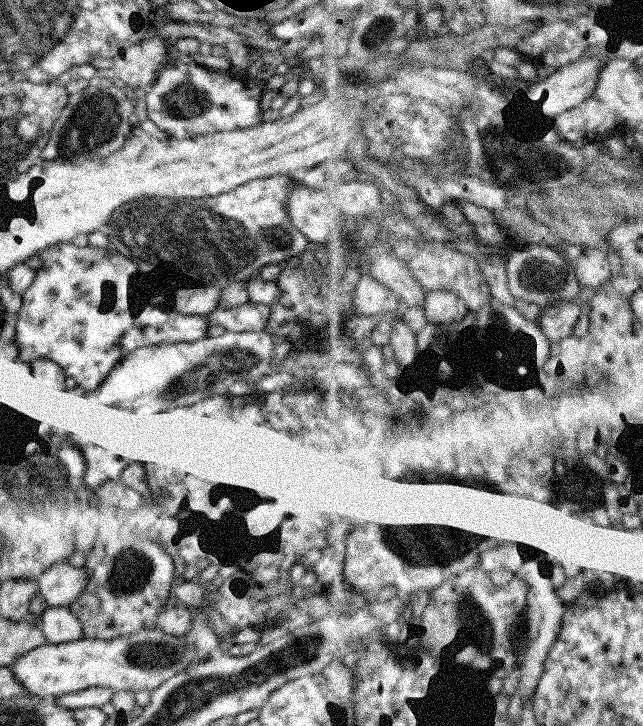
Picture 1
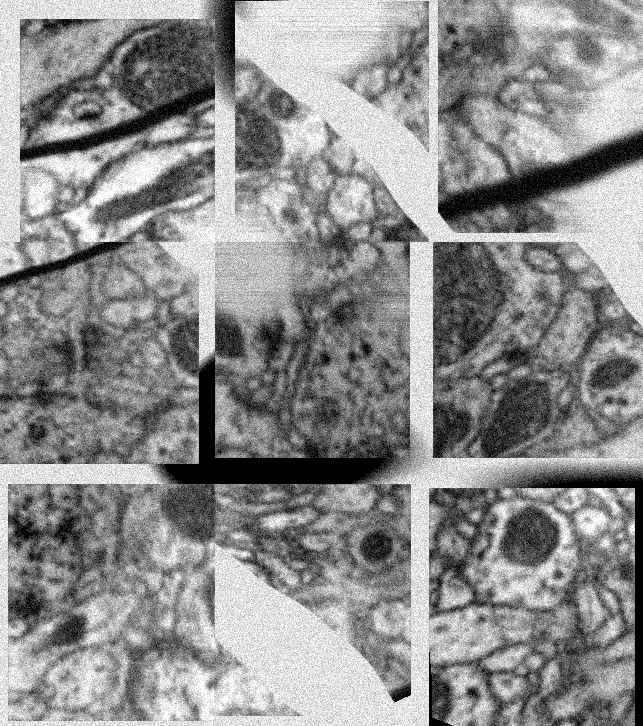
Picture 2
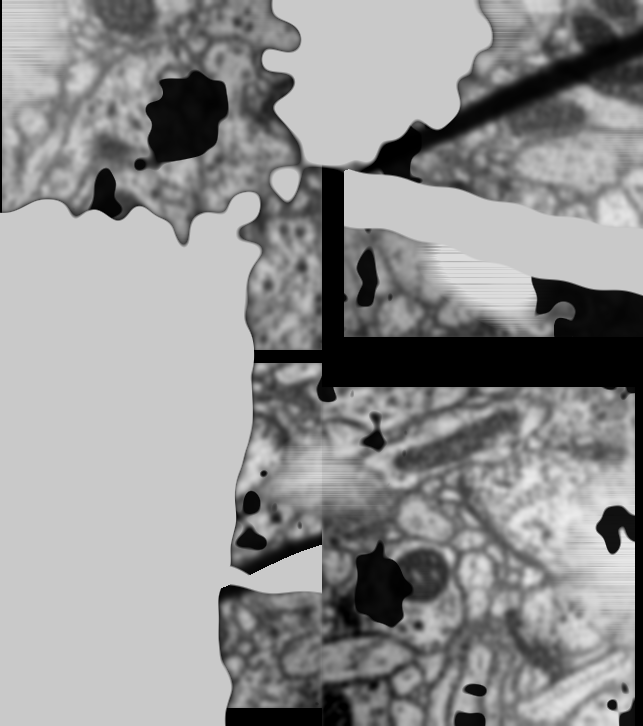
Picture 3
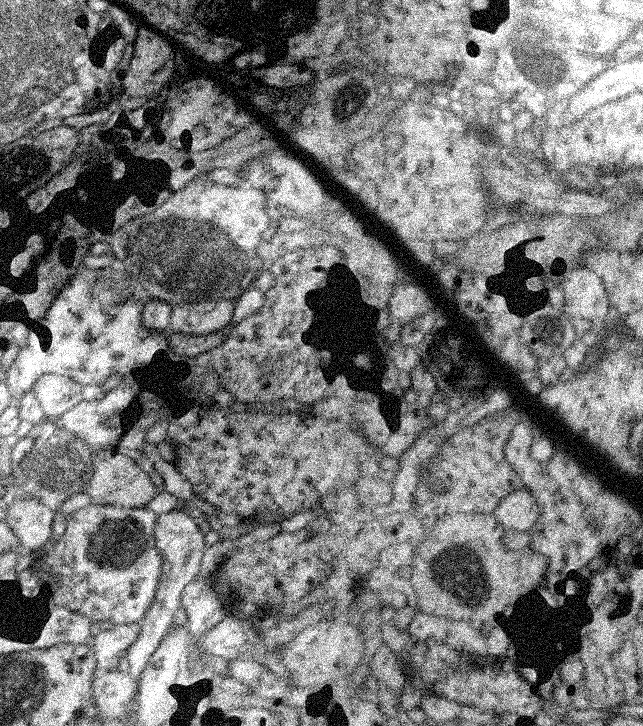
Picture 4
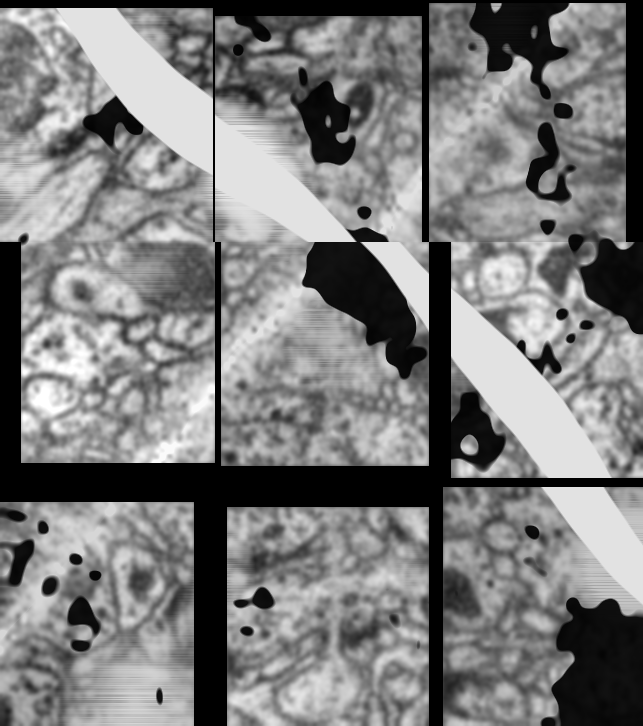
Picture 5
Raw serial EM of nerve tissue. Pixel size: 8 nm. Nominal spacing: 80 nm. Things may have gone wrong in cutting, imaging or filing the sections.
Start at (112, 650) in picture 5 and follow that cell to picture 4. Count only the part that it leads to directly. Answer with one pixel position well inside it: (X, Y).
(109, 644)

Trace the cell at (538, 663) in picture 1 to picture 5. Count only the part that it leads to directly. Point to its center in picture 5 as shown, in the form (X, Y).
(500, 535)

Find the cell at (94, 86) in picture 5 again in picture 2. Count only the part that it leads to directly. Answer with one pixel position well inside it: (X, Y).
(567, 339)

